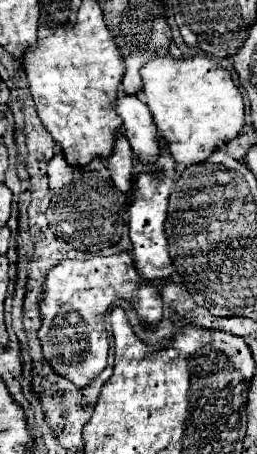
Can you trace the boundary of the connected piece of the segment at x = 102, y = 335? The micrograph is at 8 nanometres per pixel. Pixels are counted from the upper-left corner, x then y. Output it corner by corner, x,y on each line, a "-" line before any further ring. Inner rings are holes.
129,253
109,257
91,257
89,261
65,259
53,267
43,283
41,301
41,327
37,337
41,341
45,361
69,379
75,387
89,387
95,377
107,367
107,329
105,313
117,301
127,301
139,311
139,319
147,329
161,321
161,295
159,287
143,281
137,273

